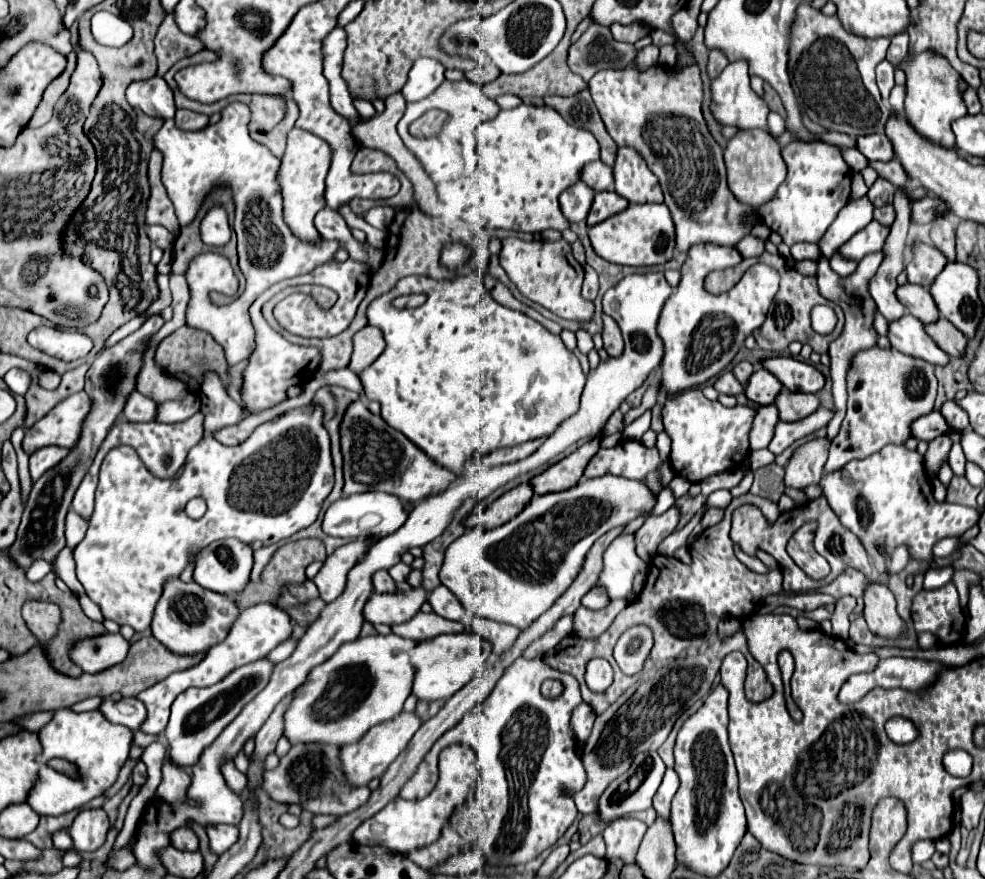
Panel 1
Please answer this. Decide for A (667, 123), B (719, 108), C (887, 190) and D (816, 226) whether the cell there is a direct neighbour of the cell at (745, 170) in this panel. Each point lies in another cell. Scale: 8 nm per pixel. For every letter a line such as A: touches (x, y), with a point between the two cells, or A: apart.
A: touches (728, 186)
B: touches (756, 128)
C: apart
D: touches (780, 184)

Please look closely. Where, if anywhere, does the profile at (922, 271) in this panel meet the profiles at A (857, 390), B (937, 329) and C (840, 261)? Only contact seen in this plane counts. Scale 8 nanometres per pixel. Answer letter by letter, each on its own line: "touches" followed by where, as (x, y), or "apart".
A: apart
B: apart
C: apart

